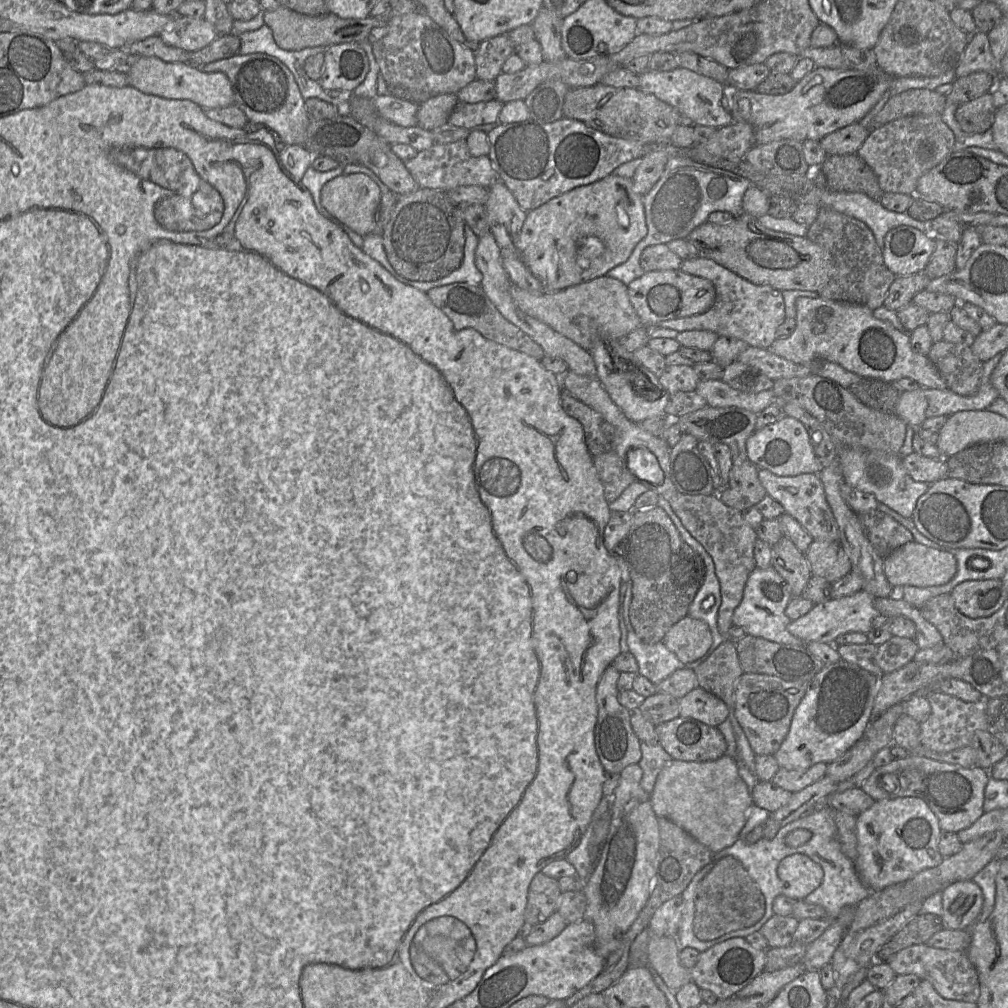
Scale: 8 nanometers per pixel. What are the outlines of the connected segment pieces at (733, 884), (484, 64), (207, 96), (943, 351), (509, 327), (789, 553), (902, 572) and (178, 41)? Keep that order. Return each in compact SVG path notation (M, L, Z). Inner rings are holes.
M725 856L703 878L695 895L693 931L701 941L715 940L733 931L759 922L765 914L765 897L743 865L732 856Z
M507 34L484 40L475 51L476 78L494 81L501 73L506 59L516 53L517 46Z
M138 56L129 72L129 85L143 93L169 99L188 99L203 110L233 105L235 95L223 72L204 72L188 62L165 62L155 56Z
M941 340L932 345L927 357L952 392L962 396L977 392L984 362L973 353L971 347Z
M456 282L434 287L426 294L432 303L452 321L455 329L473 328L487 339L526 353L538 360L546 356L538 343L499 312L480 285Z
M786 536L772 546L772 564L787 583L793 597L801 596L812 576L805 554Z
M909 542L883 559L883 571L893 587L931 587L944 584L956 573L954 556L917 542Z
M176 13L173 15L173 20L158 34L167 45L175 46L191 53L207 46L219 36L214 26L203 17L193 18L184 15L177 15Z

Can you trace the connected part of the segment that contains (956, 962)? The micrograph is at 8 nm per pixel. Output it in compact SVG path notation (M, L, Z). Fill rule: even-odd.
M926 944L912 945L892 955L886 963L896 975L915 974L921 980L929 981L945 999L976 1003L979 998L978 974L966 951L939 949Z

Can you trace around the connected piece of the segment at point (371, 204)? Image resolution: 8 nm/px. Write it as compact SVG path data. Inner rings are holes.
M362 173L343 174L329 180L321 189L320 200L321 205L331 215L339 219L355 233L362 237L374 233L377 211L381 200L381 190L367 175Z

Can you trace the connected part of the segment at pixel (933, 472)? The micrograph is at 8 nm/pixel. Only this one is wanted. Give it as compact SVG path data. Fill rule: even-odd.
M913 451L903 457L902 462L914 481L932 484L940 479L949 478L945 457L929 458Z

